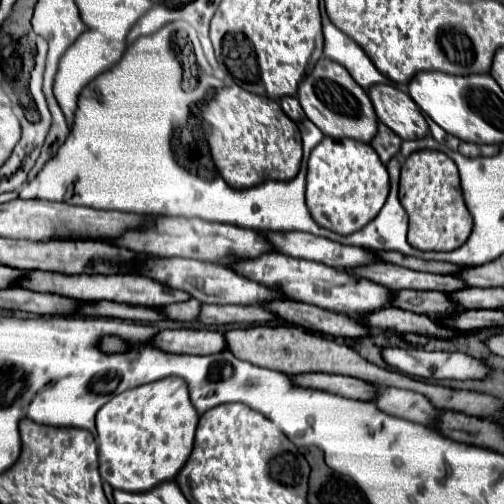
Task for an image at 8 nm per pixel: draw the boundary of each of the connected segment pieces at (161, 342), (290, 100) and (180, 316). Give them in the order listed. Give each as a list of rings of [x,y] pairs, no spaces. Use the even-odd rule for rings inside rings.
[[[162,329],[150,343],[168,353],[190,353],[190,355],[210,355],[226,349],[224,335],[208,329]]]
[[[282,97],[282,99],[278,99],[278,103],[280,103],[282,111],[284,111],[292,121],[300,121],[300,119],[304,117],[302,107],[300,107],[300,103],[298,103],[296,97]]]
[[[190,299],[190,301],[182,301],[182,303],[172,303],[164,307],[164,313],[174,319],[174,321],[194,321],[196,315],[200,311],[200,301],[198,299]]]

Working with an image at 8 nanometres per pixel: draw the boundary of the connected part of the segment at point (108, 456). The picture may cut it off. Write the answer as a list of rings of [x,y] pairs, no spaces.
[[[166,377],[128,389],[96,413],[98,471],[102,481],[122,491],[148,491],[162,481],[174,479],[186,463],[198,413],[188,397],[188,387],[178,377]]]

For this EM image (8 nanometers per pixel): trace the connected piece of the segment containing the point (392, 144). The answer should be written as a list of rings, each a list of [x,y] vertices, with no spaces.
[[[384,123],[378,125],[376,137],[370,141],[372,149],[378,153],[378,157],[380,157],[382,163],[388,163],[398,153],[400,143],[402,143],[402,139],[396,133],[392,133]]]

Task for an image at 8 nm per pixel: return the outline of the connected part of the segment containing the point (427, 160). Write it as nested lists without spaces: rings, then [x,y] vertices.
[[[422,149],[406,157],[400,173],[400,203],[410,217],[408,243],[420,251],[452,251],[464,245],[472,231],[472,217],[462,199],[458,169],[446,153]]]

